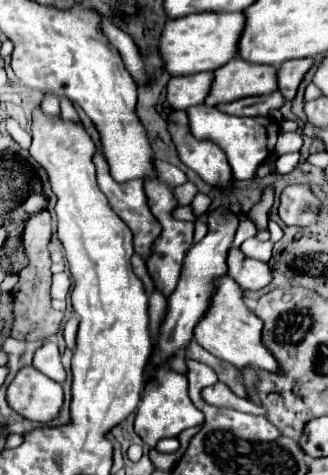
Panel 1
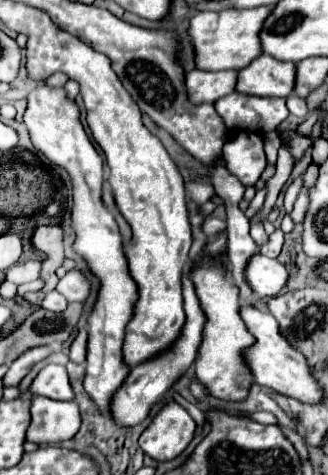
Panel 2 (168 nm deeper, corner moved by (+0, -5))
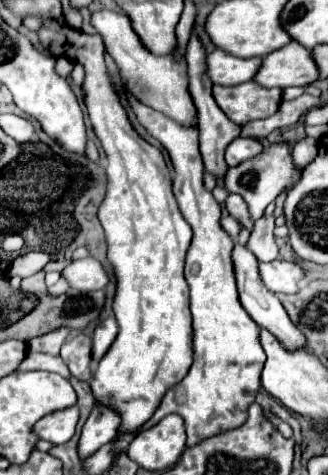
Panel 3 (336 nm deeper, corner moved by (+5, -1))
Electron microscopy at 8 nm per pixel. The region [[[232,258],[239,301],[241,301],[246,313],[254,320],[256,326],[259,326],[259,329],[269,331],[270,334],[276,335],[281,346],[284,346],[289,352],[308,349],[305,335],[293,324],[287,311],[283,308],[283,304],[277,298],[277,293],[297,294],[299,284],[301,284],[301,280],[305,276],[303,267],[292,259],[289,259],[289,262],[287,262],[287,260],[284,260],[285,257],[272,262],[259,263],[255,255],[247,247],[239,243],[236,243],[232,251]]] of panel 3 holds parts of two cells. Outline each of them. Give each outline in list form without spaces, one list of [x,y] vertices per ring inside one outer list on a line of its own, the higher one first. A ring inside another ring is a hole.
[[[236,243],[232,251],[232,258],[234,263],[234,277],[236,277],[236,285],[238,289],[238,298],[241,301],[243,309],[254,320],[259,329],[265,329],[270,334],[276,335],[276,338],[289,352],[308,349],[305,335],[301,330],[293,324],[289,318],[287,311],[283,308],[283,304],[277,298],[277,293],[273,293],[267,289],[265,283],[261,281],[259,272],[259,261],[255,255],[249,251],[247,247]]]
[[[284,258],[272,262],[260,262],[261,281],[273,293],[297,294],[299,284],[305,276],[303,267],[292,259],[287,262]]]

